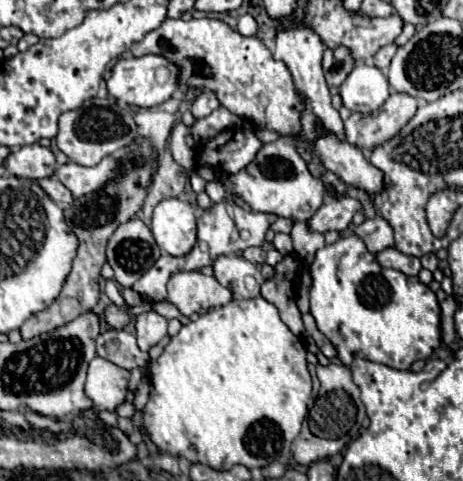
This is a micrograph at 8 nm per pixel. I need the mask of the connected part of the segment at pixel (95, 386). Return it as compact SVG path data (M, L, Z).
M94 357L88 365L88 379L86 379L86 395L94 401L98 409L114 411L126 397L130 371L112 365L102 357Z

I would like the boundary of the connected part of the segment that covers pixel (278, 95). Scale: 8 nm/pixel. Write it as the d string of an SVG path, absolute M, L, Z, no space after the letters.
M166 19L140 43L132 45L132 55L162 55L178 67L180 89L212 91L228 111L252 119L260 127L280 135L300 133L302 101L294 89L288 67L276 61L258 37L244 37L220 19Z

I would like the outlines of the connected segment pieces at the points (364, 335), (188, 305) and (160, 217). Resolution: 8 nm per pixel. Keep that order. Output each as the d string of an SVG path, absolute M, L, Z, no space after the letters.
M348 235L348 237L338 239L338 241L332 243L332 245L322 247L322 249L316 253L314 263L310 265L310 275L312 275L310 313L314 315L318 329L330 339L330 343L332 343L334 347L336 347L336 341L338 341L336 351L340 349L340 353L338 353L340 361L342 361L342 353L348 351L348 357L350 357L350 359L354 359L354 355L358 355L358 357L364 357L364 359L368 359L368 361L376 361L376 363L388 365L388 367L392 367L392 369L408 369L416 359L428 359L428 357L432 355L432 351L438 349L438 345L440 345L440 307L438 307L436 295L428 289L428 285L420 283L418 277L408 277L408 275L404 275L404 273L400 273L400 271L396 271L396 269L384 269L384 267L380 267L378 261L376 261L376 257L366 249L366 245L364 245L364 241L362 241L360 237Z
M200 271L176 273L168 281L168 301L174 303L182 315L190 317L202 307L220 307L232 301L232 291L216 281L216 277L206 277Z
M164 199L152 215L152 233L168 255L186 255L196 245L196 215L188 201Z

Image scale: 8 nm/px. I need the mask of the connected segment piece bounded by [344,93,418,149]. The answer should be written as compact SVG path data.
M390 93L376 113L352 113L344 121L346 141L360 149L372 149L392 139L414 117L416 107L418 101L414 97Z

